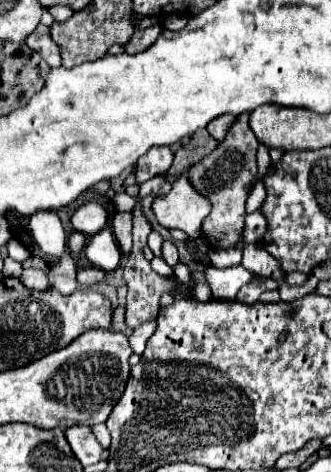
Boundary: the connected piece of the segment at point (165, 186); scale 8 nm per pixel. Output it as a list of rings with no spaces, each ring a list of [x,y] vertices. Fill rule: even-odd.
[[[160,175],[154,176],[140,186],[139,197],[143,198],[150,193],[165,195],[171,190],[171,186],[171,183],[169,183],[166,178]]]

